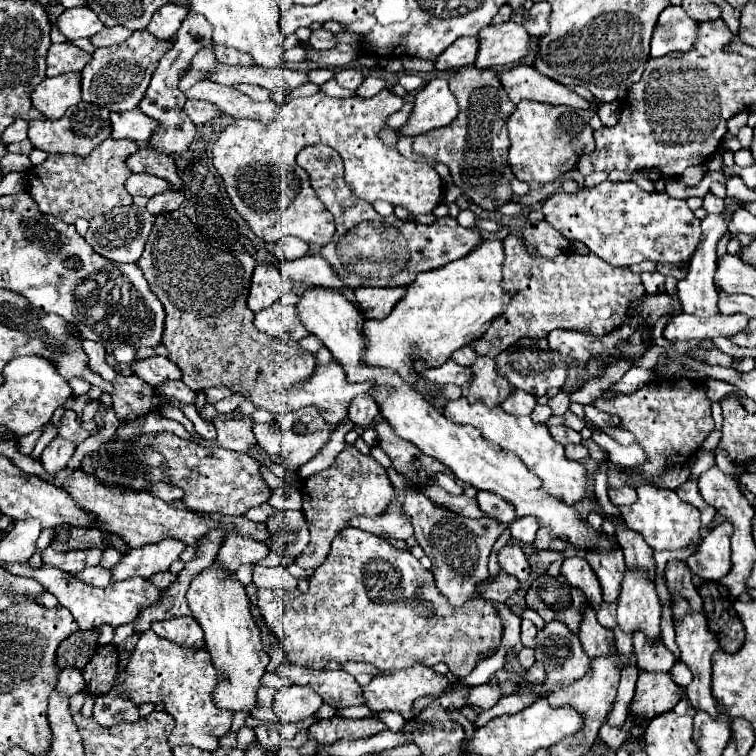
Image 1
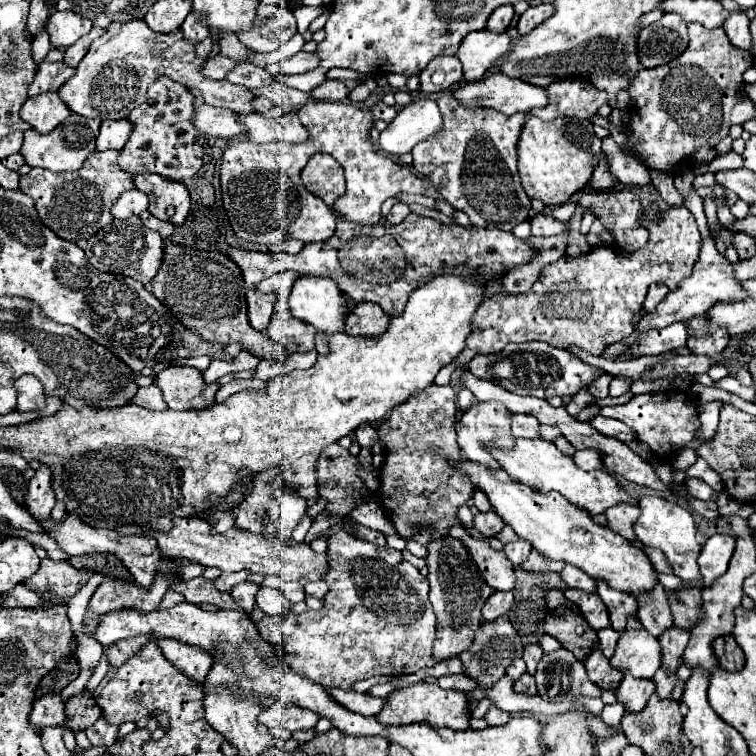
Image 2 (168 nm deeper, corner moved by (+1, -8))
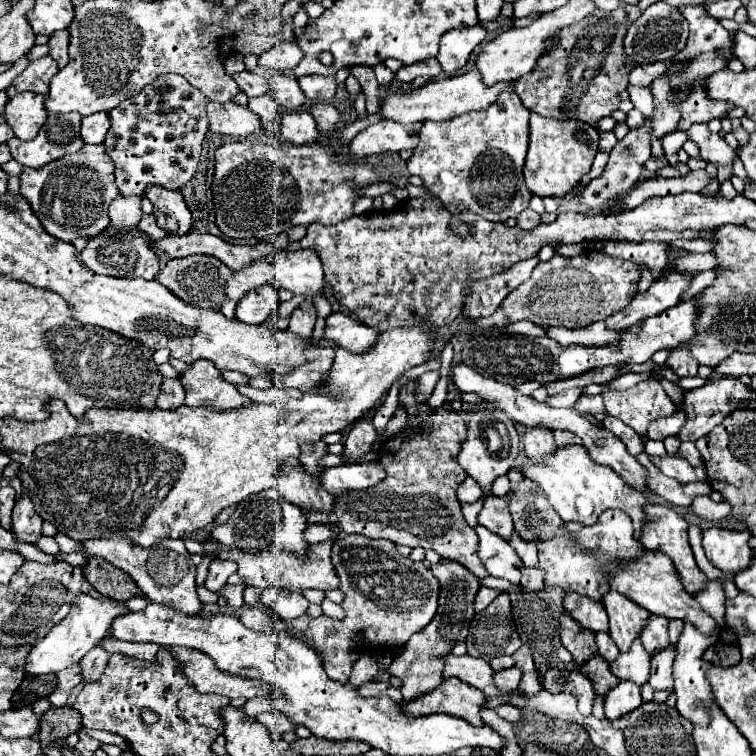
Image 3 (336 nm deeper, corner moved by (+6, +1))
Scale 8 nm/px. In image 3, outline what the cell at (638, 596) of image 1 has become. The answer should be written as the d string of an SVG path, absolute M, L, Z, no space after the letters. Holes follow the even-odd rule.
M640 639L634 641L630 651L620 653L618 659L610 665L610 671L618 679L628 679L634 681L636 685L644 685L650 675L650 655L642 647Z

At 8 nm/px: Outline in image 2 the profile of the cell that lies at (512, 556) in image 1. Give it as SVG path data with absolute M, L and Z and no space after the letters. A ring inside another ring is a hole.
M431 384L427 390L421 390L407 402L395 406L379 424L379 440L385 446L385 462L381 468L383 508L399 536L405 540L417 540L427 546L427 542L447 532L461 538L477 562L485 582L495 590L513 590L515 570L511 560L501 552L495 552L487 542L471 538L457 522L455 512L473 496L473 486L465 474L447 462L461 456L455 442L455 416L455 390L451 386Z

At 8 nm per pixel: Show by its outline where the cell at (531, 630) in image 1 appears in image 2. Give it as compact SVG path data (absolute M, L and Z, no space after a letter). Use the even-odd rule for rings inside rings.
M525 644L523 660L525 660L525 664L527 664L527 672L531 672L531 674L535 672L537 662L541 660L541 656L543 656L543 650L541 650L539 644Z

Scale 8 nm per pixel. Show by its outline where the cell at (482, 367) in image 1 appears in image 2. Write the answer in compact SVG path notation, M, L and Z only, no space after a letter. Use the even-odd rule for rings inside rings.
M477 402L469 410L465 410L455 424L457 430L457 444L465 458L479 462L487 468L499 468L499 464L493 460L493 456L485 450L485 446L497 448L497 446L513 446L513 434L511 434L511 414L509 410L499 402Z

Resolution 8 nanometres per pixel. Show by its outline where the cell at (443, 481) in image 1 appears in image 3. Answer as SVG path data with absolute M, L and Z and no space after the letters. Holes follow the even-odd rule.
M478 525L476 535L480 537L480 547L478 547L478 557L484 563L486 571L494 577L508 579L512 583L520 583L522 579L522 561L512 549L508 541L502 537L490 533L486 527Z

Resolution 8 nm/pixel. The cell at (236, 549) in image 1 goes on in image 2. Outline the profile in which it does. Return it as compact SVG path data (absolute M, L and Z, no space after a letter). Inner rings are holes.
M241 570L241 572L231 572L231 574L221 574L217 580L215 580L215 588L221 590L221 592L231 592L231 588L243 580L247 580L251 572L249 570Z

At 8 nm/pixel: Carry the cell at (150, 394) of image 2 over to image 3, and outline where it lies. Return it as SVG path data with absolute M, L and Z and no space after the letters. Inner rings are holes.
M164 379L162 393L158 397L158 409L174 411L174 409L178 409L178 407L184 405L184 397L186 397L186 391L182 389L180 381L176 381L176 379Z

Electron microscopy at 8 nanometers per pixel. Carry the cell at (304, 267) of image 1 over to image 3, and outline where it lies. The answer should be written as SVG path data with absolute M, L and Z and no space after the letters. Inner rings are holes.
M266 259L254 261L254 265L248 265L246 269L232 273L232 277L226 281L226 291L224 291L226 299L220 307L220 313L228 319L236 319L235 309L238 301L250 289L256 289L256 287L272 283L272 281L274 281L274 269L272 269L272 263Z

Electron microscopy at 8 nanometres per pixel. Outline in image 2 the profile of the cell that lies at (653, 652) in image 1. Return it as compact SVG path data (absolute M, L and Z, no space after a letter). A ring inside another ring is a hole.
M623 676L623 682L617 688L617 700L625 706L627 712L639 712L647 704L649 696L655 692L655 682L649 678L631 678Z

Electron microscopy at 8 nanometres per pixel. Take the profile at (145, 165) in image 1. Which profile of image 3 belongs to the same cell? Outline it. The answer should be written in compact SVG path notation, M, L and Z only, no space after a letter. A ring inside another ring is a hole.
M148 187L146 197L154 205L158 227L170 235L186 235L192 229L190 209L186 207L180 191L168 191L164 187Z

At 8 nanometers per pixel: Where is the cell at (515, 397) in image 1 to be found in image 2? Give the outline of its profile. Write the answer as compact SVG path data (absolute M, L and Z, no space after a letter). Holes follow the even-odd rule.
M527 414L511 416L511 432L515 438L539 438L539 422Z

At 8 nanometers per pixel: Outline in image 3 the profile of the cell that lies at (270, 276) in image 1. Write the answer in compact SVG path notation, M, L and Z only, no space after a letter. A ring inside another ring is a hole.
M262 285L242 297L242 301L236 307L236 319L242 323L258 325L276 315L278 305L278 291L272 285Z

